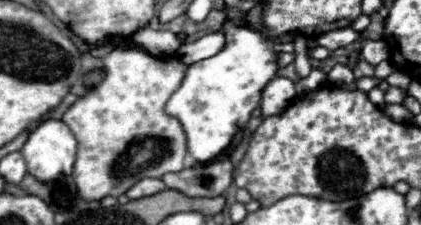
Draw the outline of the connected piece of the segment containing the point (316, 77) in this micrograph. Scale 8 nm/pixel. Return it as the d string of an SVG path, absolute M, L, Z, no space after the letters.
M313 68L313 72L307 78L301 78L295 86L297 86L297 92L303 94L309 90L317 90L325 80L327 80L327 74L321 68Z

